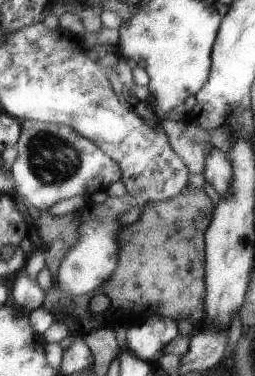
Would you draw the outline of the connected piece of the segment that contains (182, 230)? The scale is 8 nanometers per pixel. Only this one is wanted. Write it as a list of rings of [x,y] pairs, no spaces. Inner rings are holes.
[[[187,185],[181,194],[168,201],[155,201],[143,207],[141,218],[132,225],[122,228],[118,234],[120,253],[118,265],[111,278],[104,282],[97,290],[86,295],[63,294],[63,306],[51,308],[57,320],[70,327],[72,335],[88,335],[100,327],[121,326],[124,321],[131,321],[138,325],[149,317],[163,315],[176,321],[187,319],[196,329],[203,324],[206,317],[206,232],[210,228],[216,204],[205,192],[203,187]],[[107,295],[111,301],[111,308],[104,314],[95,314],[90,310],[90,302],[94,296]]]

